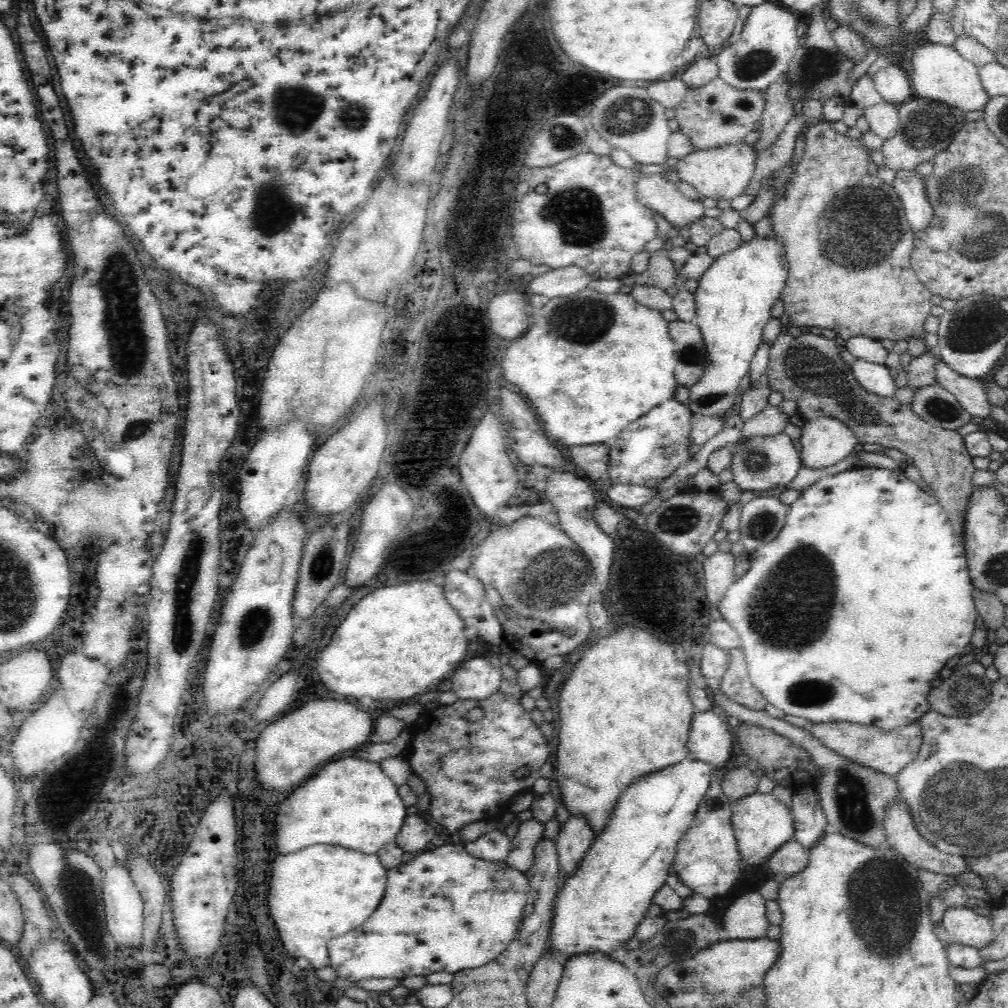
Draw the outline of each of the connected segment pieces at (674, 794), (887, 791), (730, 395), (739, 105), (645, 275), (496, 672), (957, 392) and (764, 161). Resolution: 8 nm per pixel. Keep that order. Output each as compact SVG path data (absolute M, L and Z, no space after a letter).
M686 758L662 770L640 776L634 784L620 792L604 831L596 835L586 857L578 869L564 879L558 892L548 941L548 950L556 959L564 962L574 955L594 951L608 955L617 948L624 949L626 942L635 937L637 926L648 916L648 907L654 904L654 894L666 884L679 841L692 827L696 811L708 790L710 777L715 772L708 763Z
M712 683L712 694L714 694L712 696L714 704L722 710L726 710L728 716L734 716L742 723L773 730L808 751L814 764L820 767L821 775L817 780L816 789L820 795L822 810L826 815L827 832L838 832L848 839L856 840L873 848L878 848L880 844L887 844L886 831L884 831L885 806L900 800L895 777L870 767L864 767L836 754L816 740L812 733L808 733L804 727L790 724L781 718L772 718L765 710L757 711L743 707L738 702L726 698L726 695L714 683Z
M754 234L747 243L741 241L740 246L714 259L712 266L700 276L695 292L697 311L694 322L699 326L705 342L707 367L700 382L689 387L690 396L686 405L694 416L726 418L736 410L740 382L749 372L754 353L762 340L763 328L771 317L770 311L787 283L788 261L785 258L784 247L783 242L775 234L768 236L767 239Z
M717 76L702 87L687 90L675 109L675 119L679 131L690 139L694 151L708 150L744 141L754 122L760 120L764 107L764 91L736 90Z
M668 249L651 251L647 268L642 273L636 273L635 282L639 285L652 285L666 290L675 284L677 271L668 257Z
M474 657L452 674L450 682L451 690L459 699L484 700L499 691L502 673L500 668L492 666L490 660Z
M928 349L928 352L934 352L937 358L935 378L940 387L952 393L968 415L982 419L991 418L993 406L988 401L981 380L968 379L952 371L948 365L940 361L940 354L936 352L936 349Z
M795 108L795 114L786 124L786 128L780 132L778 140L774 146L762 150L757 157L754 166L754 173L748 186L744 189L744 193L748 195L757 195L760 189L762 177L766 174L780 170L791 163L794 156L795 141L798 132L801 130L802 124L805 122L805 114L798 108Z

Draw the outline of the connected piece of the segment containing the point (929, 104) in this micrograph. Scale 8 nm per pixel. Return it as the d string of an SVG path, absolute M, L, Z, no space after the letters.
M914 97L898 104L899 127L892 138L882 145L882 153L886 157L885 165L892 170L913 170L916 166L933 159L939 152L946 150L954 140L964 123L965 112L948 103Z

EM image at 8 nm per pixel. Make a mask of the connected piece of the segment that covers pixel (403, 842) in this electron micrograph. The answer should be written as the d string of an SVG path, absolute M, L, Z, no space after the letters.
M424 814L408 815L396 834L395 842L405 852L427 850L432 846L432 839L437 836L437 826Z

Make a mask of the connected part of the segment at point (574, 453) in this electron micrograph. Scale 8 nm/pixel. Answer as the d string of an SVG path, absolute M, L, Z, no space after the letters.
M609 443L584 444L570 448L572 462L582 468L580 474L595 482L608 475Z

